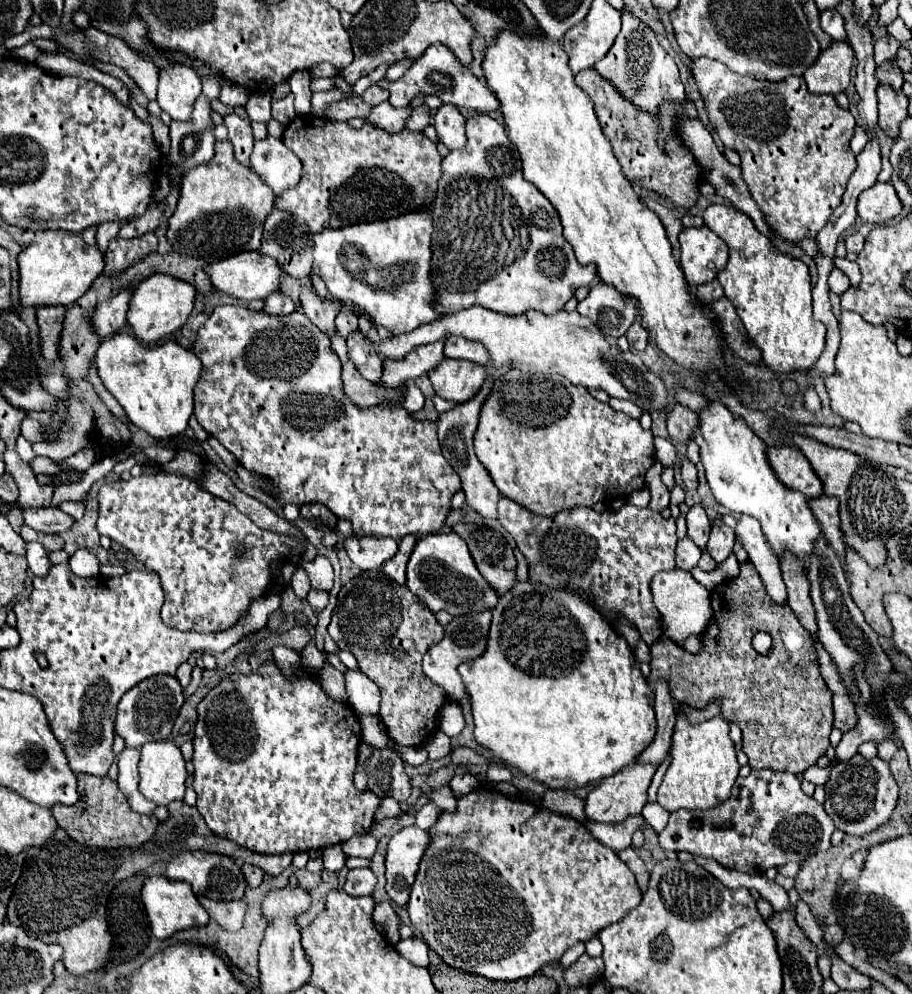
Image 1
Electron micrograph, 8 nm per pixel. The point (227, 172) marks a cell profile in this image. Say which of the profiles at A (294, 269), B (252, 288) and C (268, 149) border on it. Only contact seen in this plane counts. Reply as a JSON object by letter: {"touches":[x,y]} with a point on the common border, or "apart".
{"A":{"touches":[263,227]},"B":{"touches":[232,253]},"C":{"touches":[263,180]}}

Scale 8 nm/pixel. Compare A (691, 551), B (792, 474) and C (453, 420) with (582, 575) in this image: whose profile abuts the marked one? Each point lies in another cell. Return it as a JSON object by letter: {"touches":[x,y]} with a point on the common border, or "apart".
{"A":{"touches":[675,553]},"B":"apart","C":{"touches":[496,507]}}

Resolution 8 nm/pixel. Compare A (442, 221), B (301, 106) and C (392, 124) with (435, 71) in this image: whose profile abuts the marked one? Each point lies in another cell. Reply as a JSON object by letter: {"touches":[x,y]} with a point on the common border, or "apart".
{"A":{"touches":[481,111]},"B":"apart","C":{"touches":[395,106]}}

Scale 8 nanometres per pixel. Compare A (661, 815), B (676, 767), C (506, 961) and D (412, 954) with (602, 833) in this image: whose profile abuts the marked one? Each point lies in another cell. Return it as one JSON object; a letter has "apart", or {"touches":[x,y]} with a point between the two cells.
{"A":{"touches":[644,818]},"B":"apart","C":{"touches":[597,838]},"D":"apart"}

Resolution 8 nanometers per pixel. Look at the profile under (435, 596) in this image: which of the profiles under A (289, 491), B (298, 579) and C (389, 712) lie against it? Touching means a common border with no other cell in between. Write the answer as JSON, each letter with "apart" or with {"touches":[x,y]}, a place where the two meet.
{"A":{"touches":[429,534]},"B":"apart","C":{"touches":[418,599]}}

